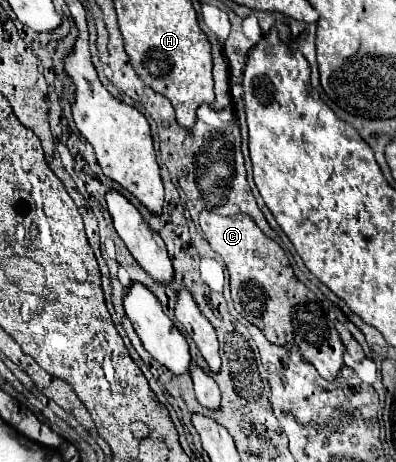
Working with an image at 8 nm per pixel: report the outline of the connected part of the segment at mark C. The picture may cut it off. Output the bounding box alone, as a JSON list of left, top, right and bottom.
[199,212,345,378]

